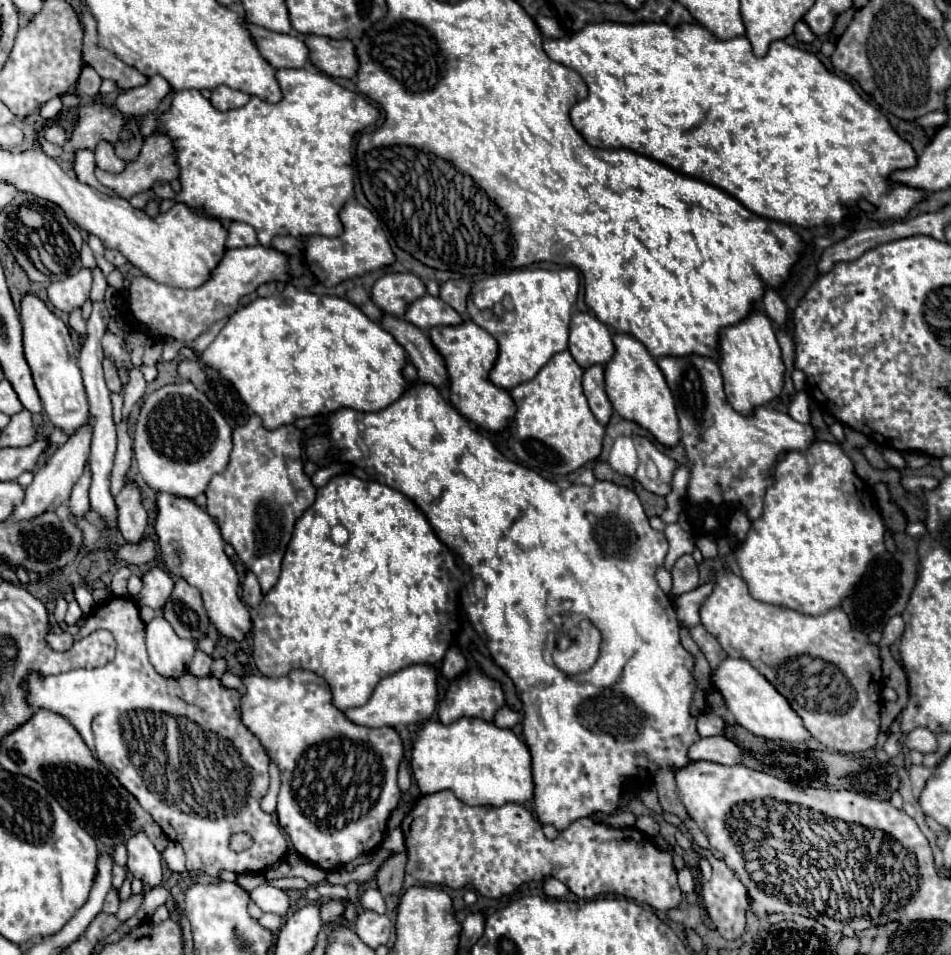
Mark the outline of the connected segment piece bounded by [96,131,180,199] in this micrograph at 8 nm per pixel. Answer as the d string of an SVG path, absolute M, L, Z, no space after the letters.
M154 131L144 139L140 155L134 161L130 161L122 173L112 175L112 173L106 173L102 169L96 169L98 181L112 187L124 199L130 199L132 195L150 189L158 181L172 181L172 179L178 177L178 173L180 173L180 169L178 169L178 157L176 157L174 141L166 133L160 133L160 131Z

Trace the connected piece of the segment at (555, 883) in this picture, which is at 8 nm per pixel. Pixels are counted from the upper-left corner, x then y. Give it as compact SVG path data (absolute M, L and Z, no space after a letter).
M548 879L544 883L544 891L548 897L564 897L568 893L568 887L558 879Z

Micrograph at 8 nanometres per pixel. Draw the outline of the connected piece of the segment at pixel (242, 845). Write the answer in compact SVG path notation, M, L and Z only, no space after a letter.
M234 833L234 837L230 839L230 847L234 851L242 851L242 849L248 849L252 845L252 837L248 833Z

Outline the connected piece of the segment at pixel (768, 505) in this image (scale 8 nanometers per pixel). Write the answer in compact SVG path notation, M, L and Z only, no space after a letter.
M816 441L804 453L792 451L776 465L776 483L766 489L764 513L752 521L744 545L736 551L736 559L744 581L754 599L804 615L822 615L840 607L858 587L868 563L884 549L884 523L872 503L870 491L858 487L854 463L838 443Z

